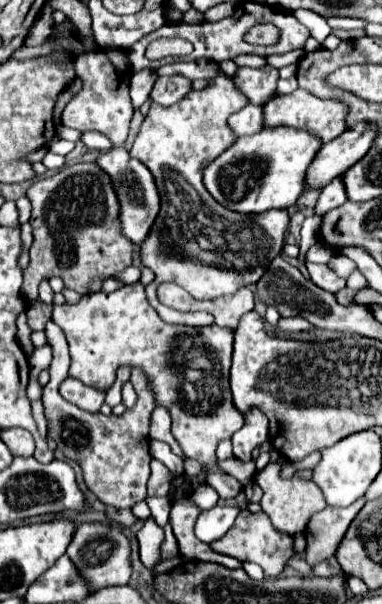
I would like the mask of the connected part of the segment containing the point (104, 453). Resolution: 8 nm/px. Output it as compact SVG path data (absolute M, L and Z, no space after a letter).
M46 323L46 337L52 345L54 357L48 367L50 381L42 389L42 405L44 415L48 421L48 433L56 441L58 449L72 461L76 461L84 469L84 481L88 489L106 505L124 509L132 507L138 501L146 499L146 481L150 477L150 451L148 451L148 421L154 409L152 391L148 381L140 369L132 369L132 385L138 393L138 403L134 409L124 411L120 417L116 415L102 415L102 413L88 413L72 403L64 401L58 393L60 383L68 377L70 355L68 343L64 339L64 331L54 323Z

